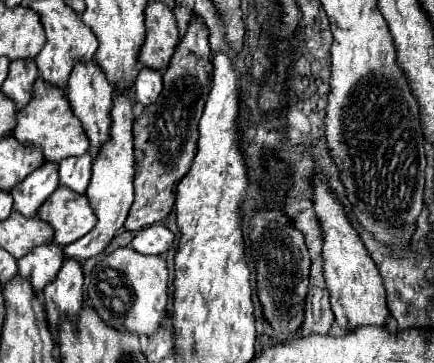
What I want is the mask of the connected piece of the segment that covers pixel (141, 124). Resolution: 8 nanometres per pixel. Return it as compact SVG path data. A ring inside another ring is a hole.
M193 16L181 38L167 72L163 74L163 92L159 100L147 106L133 122L135 136L135 202L125 220L127 230L143 230L149 224L163 222L175 206L175 186L191 168L197 150L197 124L211 90L211 48L209 30L199 16ZM139 152L143 158L139 160Z

